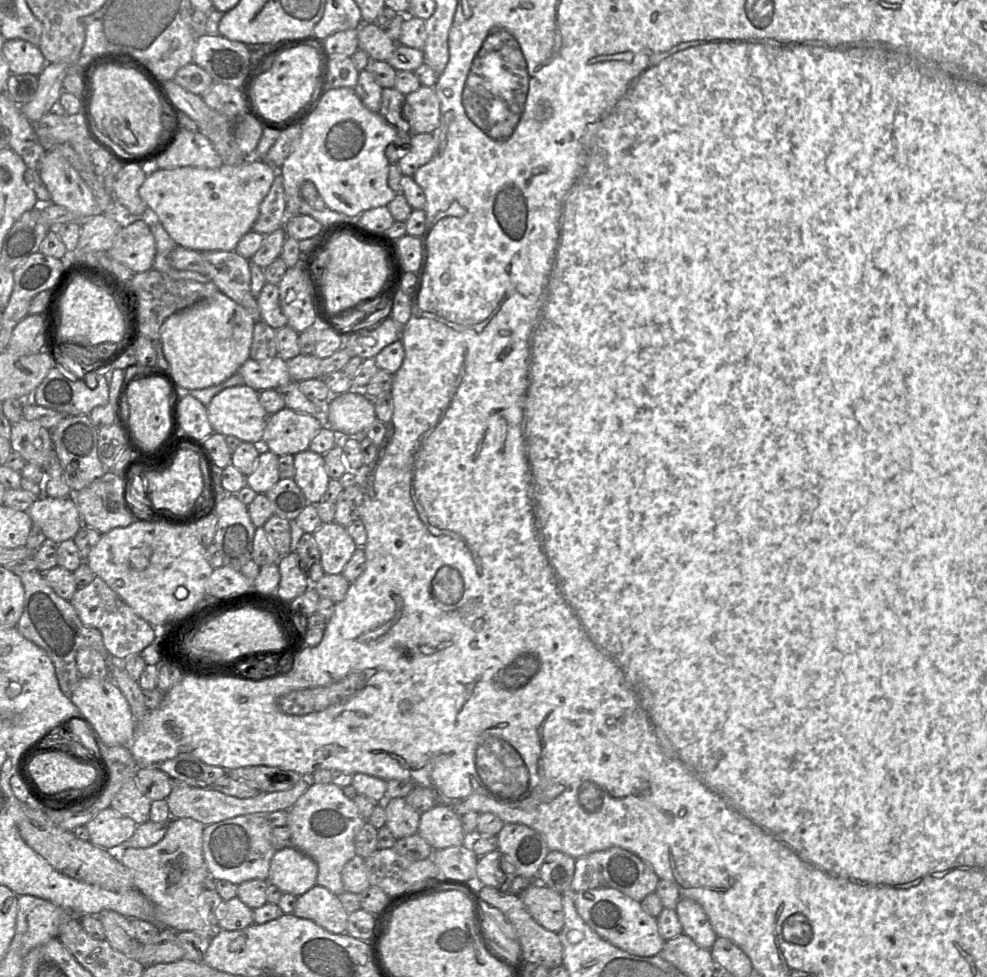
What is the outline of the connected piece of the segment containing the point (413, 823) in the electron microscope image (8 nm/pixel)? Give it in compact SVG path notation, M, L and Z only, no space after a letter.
M391 798L384 801L386 826L396 839L418 833L421 814L413 809L405 798Z

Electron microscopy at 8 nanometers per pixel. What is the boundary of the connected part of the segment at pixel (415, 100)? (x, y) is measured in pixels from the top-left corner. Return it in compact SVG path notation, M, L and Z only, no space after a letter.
M421 85L415 92L405 95L402 117L409 123L411 134L432 133L440 123L440 101L434 87Z

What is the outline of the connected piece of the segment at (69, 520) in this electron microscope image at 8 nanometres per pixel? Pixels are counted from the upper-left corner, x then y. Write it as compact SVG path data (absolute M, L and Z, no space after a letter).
M38 497L27 510L34 525L38 525L47 541L54 544L73 539L79 531L82 518L73 497Z

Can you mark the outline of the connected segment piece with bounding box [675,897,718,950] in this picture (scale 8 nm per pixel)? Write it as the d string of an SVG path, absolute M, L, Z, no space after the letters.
M681 897L675 910L683 927L683 933L700 947L711 950L718 935L703 907L694 899Z

